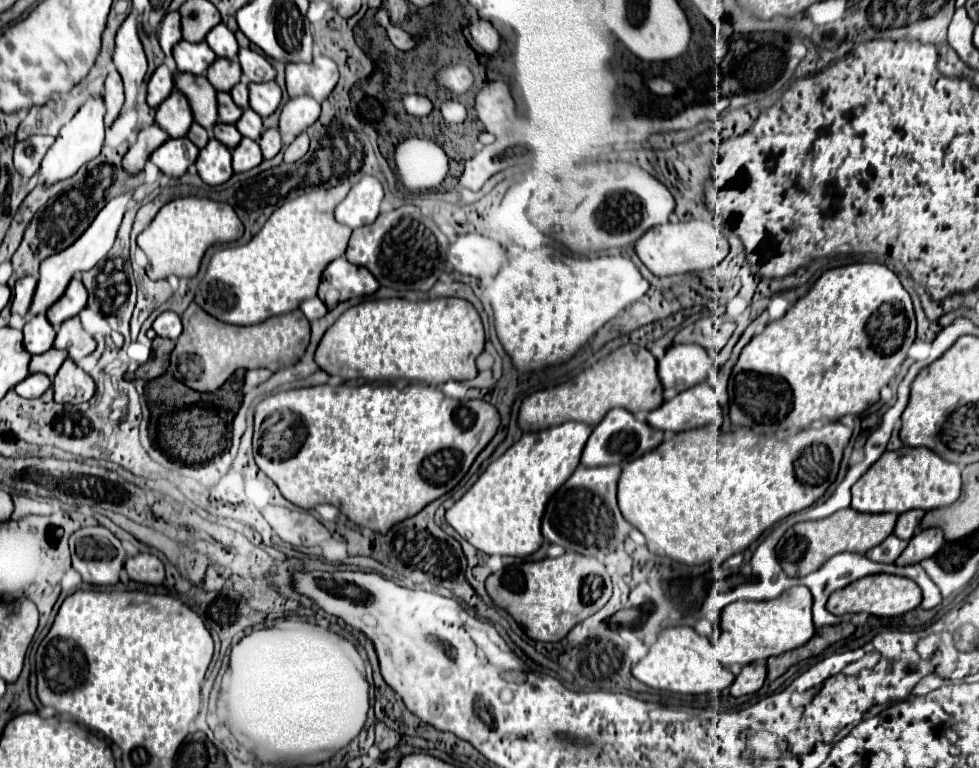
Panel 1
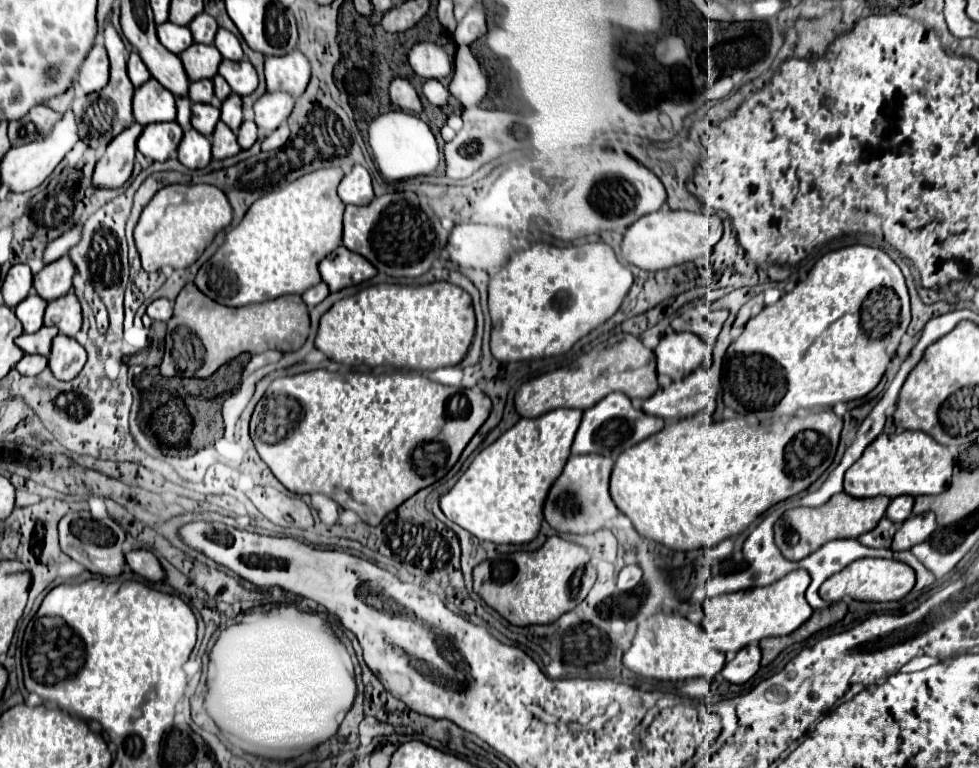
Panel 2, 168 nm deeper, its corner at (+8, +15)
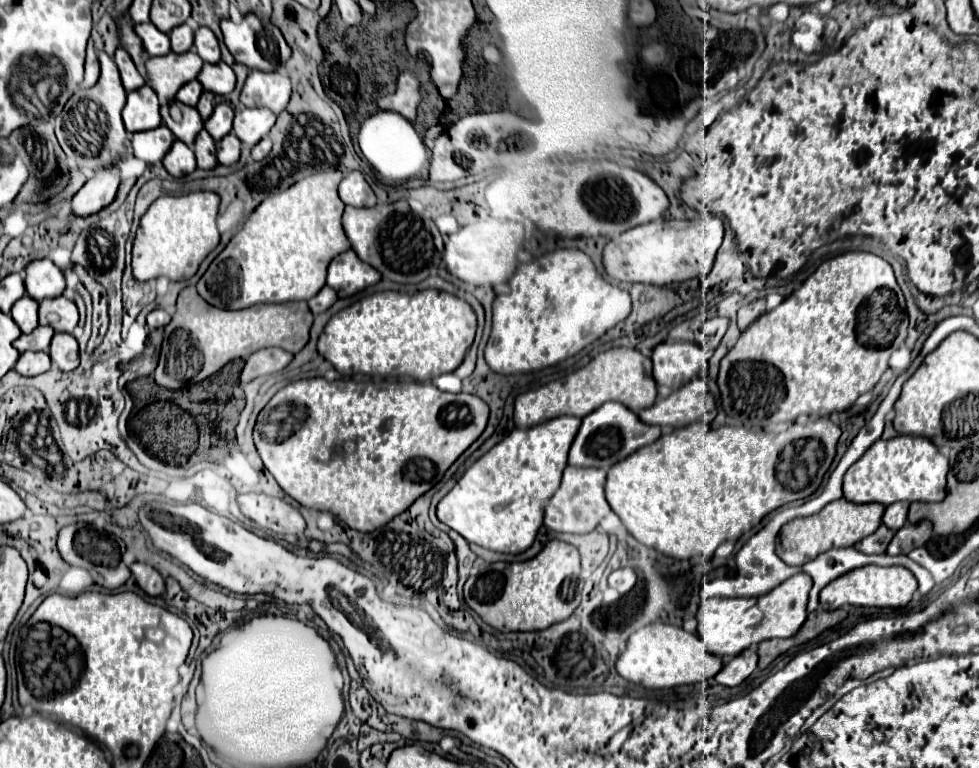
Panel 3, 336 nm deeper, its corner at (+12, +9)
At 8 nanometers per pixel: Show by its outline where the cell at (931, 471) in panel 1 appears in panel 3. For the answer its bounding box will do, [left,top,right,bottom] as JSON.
[844,437,948,505]

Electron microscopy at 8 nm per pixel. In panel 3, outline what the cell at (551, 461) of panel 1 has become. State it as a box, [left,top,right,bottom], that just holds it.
[438,417,580,555]

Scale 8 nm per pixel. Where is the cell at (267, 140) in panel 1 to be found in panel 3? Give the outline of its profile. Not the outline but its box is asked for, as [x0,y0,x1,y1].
[218,133,240,165]

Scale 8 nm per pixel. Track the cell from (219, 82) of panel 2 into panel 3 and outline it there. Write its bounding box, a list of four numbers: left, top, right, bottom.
[196,91,214,119]

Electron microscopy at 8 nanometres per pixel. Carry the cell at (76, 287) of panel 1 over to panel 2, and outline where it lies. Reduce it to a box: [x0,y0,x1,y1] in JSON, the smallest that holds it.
[34,257,74,301]

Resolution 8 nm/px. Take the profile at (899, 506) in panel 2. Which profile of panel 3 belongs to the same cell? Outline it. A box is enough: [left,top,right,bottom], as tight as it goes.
[882,503,910,531]

